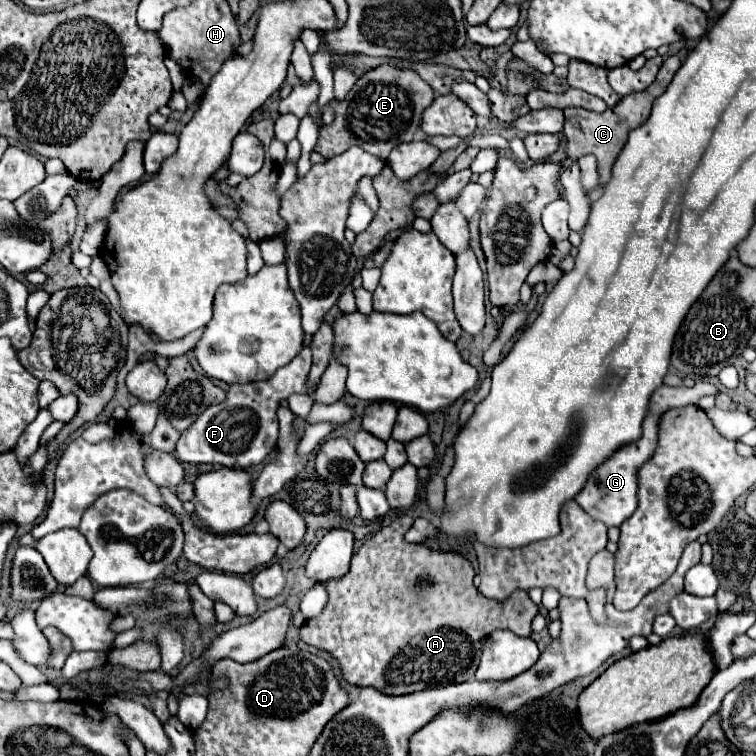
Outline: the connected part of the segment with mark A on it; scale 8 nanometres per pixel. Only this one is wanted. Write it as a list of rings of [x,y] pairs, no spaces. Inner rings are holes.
[[[401,515],[365,541],[353,555],[349,573],[323,583],[329,593],[329,603],[323,613],[301,627],[301,639],[305,643],[329,651],[339,659],[343,677],[349,683],[359,687],[371,685],[389,695],[405,695],[473,679],[487,635],[495,629],[511,629],[521,637],[529,637],[533,633],[531,621],[539,613],[539,607],[525,591],[513,593],[503,603],[483,597],[473,585],[475,571],[463,555],[407,543],[403,533],[409,527],[411,517]]]

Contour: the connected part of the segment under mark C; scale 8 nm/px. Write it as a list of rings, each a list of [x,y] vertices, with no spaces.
[[[669,57],[663,67],[657,73],[657,79],[651,83],[649,89],[639,91],[639,93],[631,93],[627,97],[621,99],[621,103],[617,103],[617,107],[607,107],[607,111],[603,113],[595,113],[589,109],[581,109],[581,107],[571,107],[565,109],[565,125],[563,125],[563,133],[565,133],[565,141],[563,141],[563,149],[567,153],[567,157],[571,159],[579,159],[581,155],[595,155],[597,157],[597,173],[599,173],[599,185],[605,185],[611,179],[611,165],[615,163],[621,147],[627,141],[627,135],[631,129],[643,125],[647,121],[647,117],[651,115],[651,105],[653,101],[667,89],[667,85],[671,83],[673,75],[677,73],[677,69],[681,67],[679,57]]]

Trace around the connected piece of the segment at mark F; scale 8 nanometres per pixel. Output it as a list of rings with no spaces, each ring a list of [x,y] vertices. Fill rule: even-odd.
[[[303,347],[299,355],[281,367],[271,379],[231,385],[227,399],[209,407],[189,429],[185,429],[177,441],[175,457],[187,463],[211,463],[233,469],[247,469],[261,463],[275,449],[279,437],[277,409],[283,399],[293,393],[307,393],[305,381],[311,367],[311,349]]]

